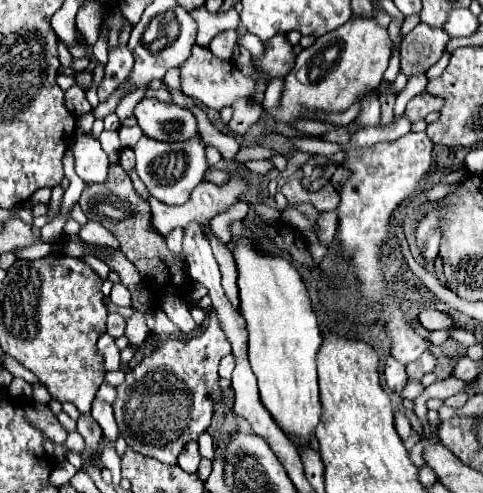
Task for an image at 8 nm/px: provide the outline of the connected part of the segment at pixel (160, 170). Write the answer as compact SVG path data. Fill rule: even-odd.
M142 136L138 140L138 144L132 148L134 154L136 154L136 172L140 176L140 180L146 184L148 192L158 198L160 202L164 204L186 204L190 200L190 194L192 190L202 184L206 180L206 172L208 172L208 162L206 162L206 144L202 142L200 136L194 136L192 138L192 144L188 142L158 142L154 138L148 138L148 136Z

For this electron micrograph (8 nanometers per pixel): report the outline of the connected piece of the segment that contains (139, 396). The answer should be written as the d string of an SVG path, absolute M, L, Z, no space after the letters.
M210 308L208 326L200 336L180 338L180 340L172 336L164 340L158 346L158 350L154 350L150 356L144 356L142 362L134 366L126 374L126 380L116 388L118 396L114 402L114 416L128 446L144 456L162 460L166 464L176 464L182 444L186 444L188 440L196 440L210 426L214 404L220 400L222 394L222 388L218 384L218 362L230 352L232 352L232 344L220 326L218 314L214 312L214 308Z

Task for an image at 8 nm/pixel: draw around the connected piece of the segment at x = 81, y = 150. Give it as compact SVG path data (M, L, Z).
M76 134L70 146L76 158L76 174L86 184L102 184L108 176L108 154L92 134Z

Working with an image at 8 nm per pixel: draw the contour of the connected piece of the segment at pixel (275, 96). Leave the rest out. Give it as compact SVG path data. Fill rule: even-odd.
M284 77L272 79L266 88L262 107L273 110L279 107L281 93L284 85Z

